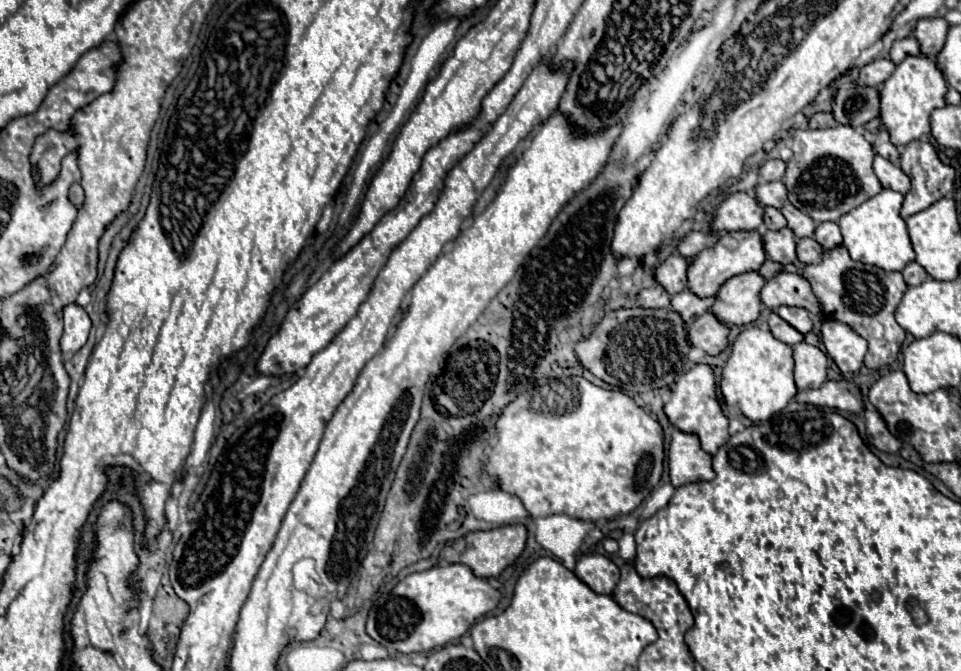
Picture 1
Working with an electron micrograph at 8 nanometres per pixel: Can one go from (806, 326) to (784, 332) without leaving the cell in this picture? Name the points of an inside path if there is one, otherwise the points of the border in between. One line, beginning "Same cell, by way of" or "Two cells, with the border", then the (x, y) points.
Two cells, with the border (773, 311), (782, 320), (791, 324), (792, 328), (795, 328), (800, 334), (804, 335)

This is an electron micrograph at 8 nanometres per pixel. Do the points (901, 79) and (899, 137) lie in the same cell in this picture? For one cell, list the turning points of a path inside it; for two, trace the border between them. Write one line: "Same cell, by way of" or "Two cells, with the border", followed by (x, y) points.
Same cell, by way of (903, 95), (909, 117)

